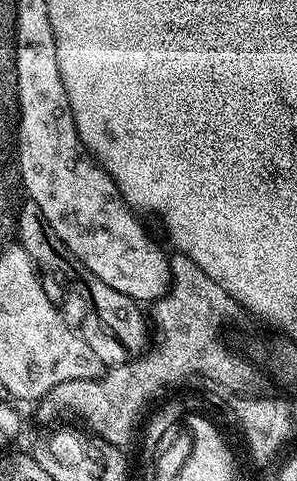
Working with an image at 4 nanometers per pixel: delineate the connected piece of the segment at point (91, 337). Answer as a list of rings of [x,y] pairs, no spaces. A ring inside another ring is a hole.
[[[67,263],[66,268],[71,274],[71,279],[66,283],[69,290],[83,301],[84,308],[99,321],[99,326],[91,326],[85,331],[85,337],[91,343],[93,352],[97,352],[104,364],[118,364],[128,356],[138,355],[144,349],[143,318],[135,314],[141,310],[140,303],[134,302],[127,294],[109,288],[105,280],[97,280],[97,276],[93,276],[93,272],[89,272],[85,267]],[[118,314],[123,315],[118,318]]]

